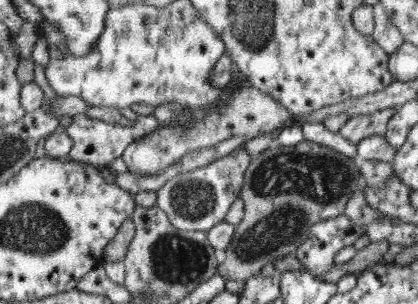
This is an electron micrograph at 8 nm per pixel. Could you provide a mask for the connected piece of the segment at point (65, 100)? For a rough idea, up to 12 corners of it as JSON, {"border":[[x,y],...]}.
{"border":[[40,64],[34,81],[45,91],[44,105],[60,121],[90,107],[80,96],[60,96],[48,83]]}

